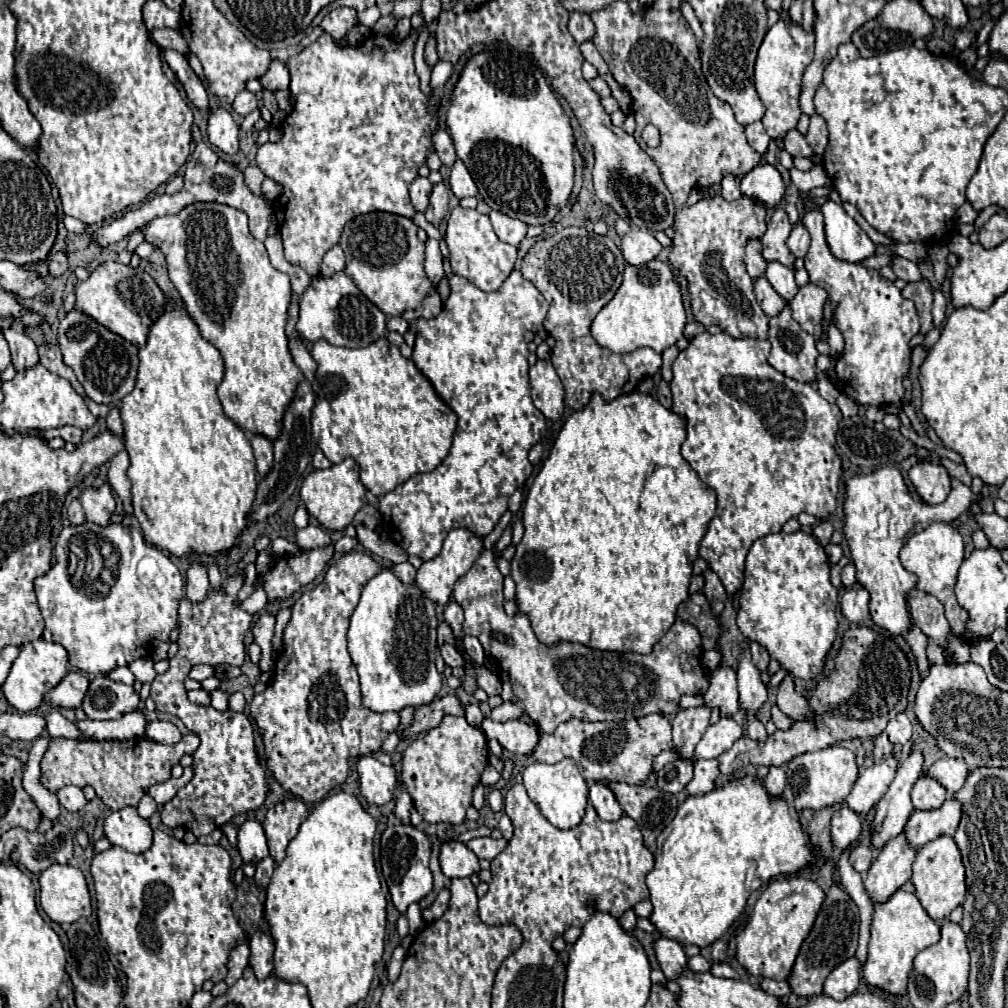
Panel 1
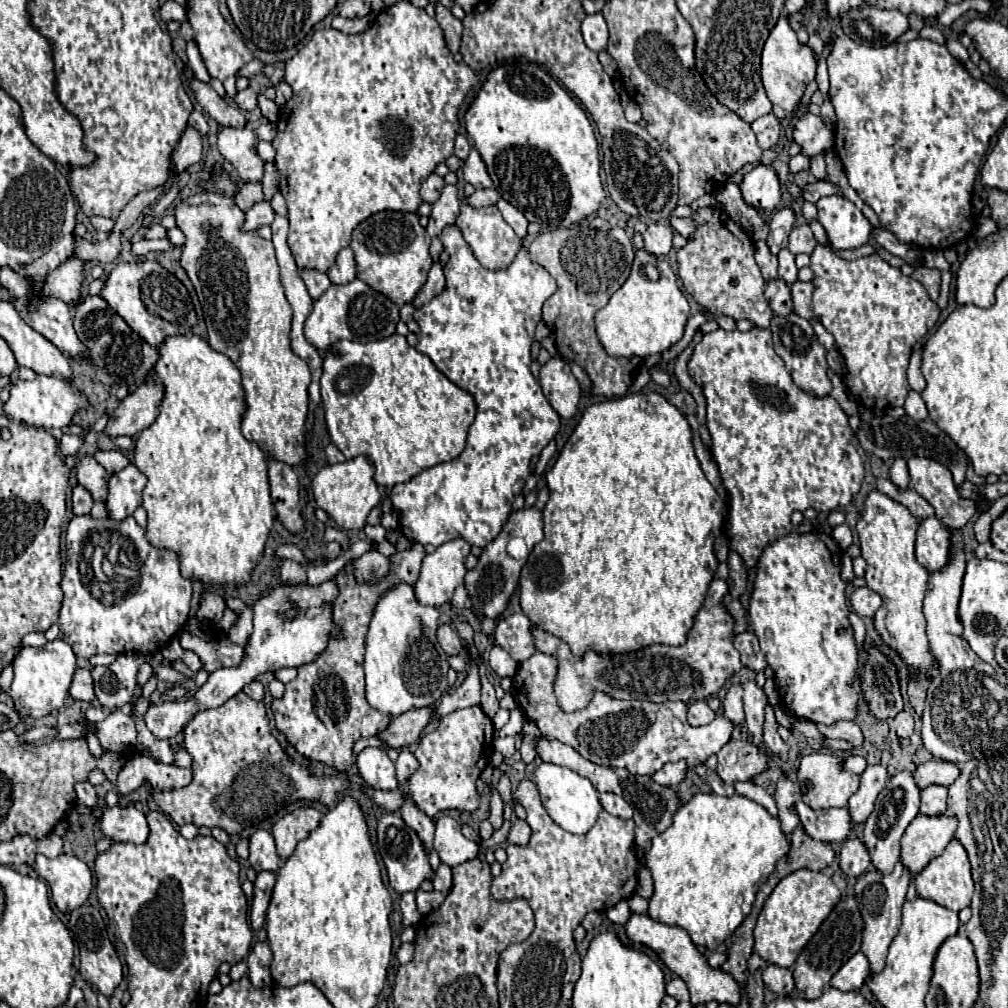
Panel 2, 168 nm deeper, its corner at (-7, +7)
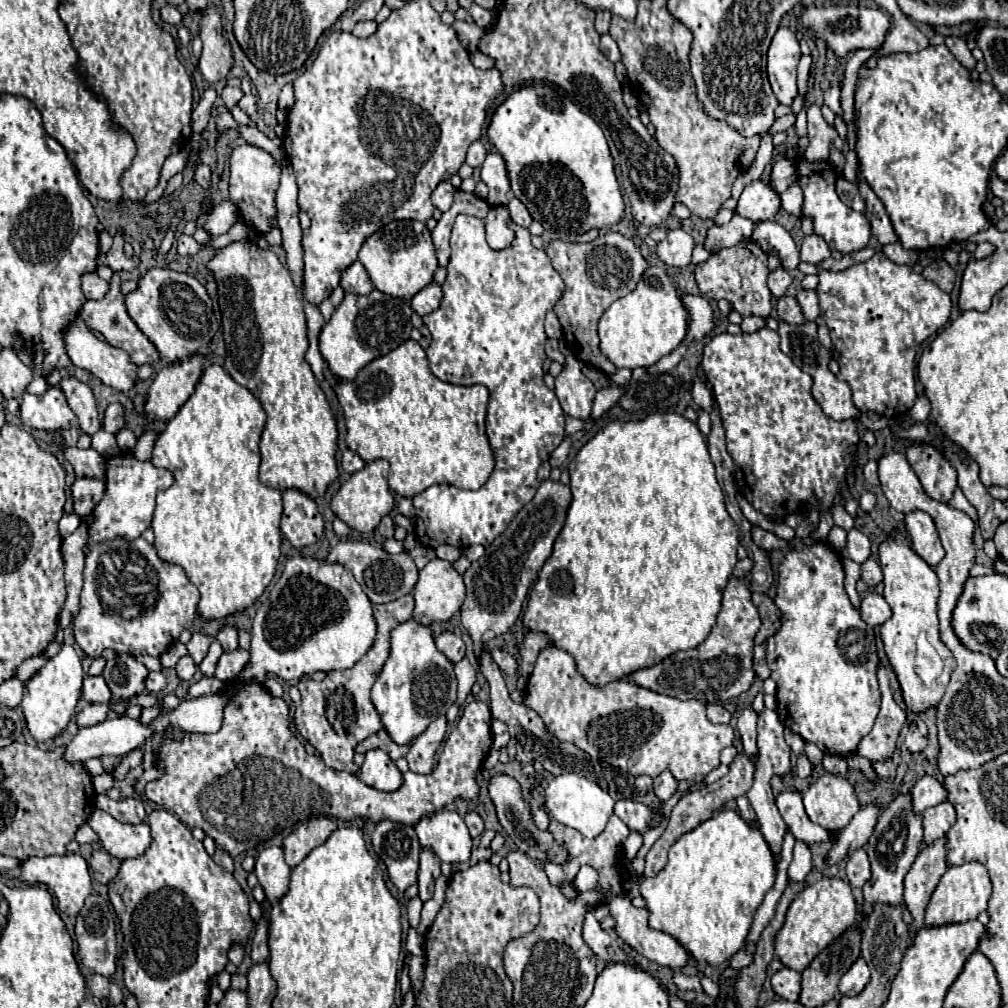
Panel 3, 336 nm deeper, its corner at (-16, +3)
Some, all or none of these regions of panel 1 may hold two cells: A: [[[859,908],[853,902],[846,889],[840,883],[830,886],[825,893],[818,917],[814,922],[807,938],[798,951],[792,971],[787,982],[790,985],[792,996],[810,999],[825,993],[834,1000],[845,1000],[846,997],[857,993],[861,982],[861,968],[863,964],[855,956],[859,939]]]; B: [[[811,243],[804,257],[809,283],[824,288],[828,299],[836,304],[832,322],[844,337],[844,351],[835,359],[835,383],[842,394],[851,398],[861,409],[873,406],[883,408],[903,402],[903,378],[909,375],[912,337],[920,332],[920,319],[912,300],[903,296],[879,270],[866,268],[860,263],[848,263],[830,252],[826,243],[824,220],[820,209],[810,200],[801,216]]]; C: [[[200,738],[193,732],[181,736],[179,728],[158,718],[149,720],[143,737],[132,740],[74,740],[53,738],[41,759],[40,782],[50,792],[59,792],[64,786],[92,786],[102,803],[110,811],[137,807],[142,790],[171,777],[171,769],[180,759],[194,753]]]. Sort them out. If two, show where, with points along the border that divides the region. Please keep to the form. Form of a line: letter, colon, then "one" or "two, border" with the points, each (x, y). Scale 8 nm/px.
A: two, border (854, 956), (842, 961), (825, 978), (822, 985), (823, 992)
B: one
C: two, border (181, 736), (173, 744), (159, 743), (145, 736), (143, 737)

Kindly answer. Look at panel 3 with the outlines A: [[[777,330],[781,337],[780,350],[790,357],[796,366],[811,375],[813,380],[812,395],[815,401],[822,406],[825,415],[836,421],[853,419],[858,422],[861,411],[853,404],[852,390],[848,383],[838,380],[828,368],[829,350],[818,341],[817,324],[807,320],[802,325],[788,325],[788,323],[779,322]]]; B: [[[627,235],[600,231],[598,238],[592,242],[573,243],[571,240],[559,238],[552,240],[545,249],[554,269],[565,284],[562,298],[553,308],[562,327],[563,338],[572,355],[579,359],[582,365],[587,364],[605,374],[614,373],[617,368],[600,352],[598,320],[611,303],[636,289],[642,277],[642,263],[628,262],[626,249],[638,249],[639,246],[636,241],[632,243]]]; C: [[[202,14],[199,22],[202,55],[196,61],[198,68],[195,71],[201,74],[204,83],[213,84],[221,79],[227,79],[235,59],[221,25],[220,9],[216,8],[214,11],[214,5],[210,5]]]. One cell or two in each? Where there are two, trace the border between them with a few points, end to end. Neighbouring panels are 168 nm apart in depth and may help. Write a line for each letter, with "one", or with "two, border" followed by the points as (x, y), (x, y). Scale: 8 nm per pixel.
A: one
B: one
C: one

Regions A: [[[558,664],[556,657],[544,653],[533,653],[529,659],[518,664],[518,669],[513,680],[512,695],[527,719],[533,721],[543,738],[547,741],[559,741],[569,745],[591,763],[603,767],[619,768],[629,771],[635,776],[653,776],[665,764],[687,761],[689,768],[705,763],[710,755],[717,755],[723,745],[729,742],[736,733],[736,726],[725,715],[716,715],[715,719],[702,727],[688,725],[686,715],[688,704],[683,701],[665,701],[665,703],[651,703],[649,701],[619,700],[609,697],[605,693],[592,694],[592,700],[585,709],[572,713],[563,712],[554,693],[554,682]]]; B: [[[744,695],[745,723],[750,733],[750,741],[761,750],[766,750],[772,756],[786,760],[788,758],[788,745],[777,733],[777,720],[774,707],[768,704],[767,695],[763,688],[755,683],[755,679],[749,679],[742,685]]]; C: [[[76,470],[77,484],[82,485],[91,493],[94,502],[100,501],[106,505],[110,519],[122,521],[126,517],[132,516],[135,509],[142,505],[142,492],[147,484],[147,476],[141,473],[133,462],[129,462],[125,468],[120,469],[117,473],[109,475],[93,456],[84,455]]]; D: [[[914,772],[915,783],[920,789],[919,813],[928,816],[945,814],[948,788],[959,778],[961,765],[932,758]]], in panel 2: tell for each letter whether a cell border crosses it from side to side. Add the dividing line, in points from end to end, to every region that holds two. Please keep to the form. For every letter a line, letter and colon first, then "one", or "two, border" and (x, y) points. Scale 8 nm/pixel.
A: one
B: two, border (768, 704), (764, 708), (761, 730), (761, 742), (766, 749)
C: two, border (110, 475), (107, 481), (107, 495), (104, 503)
D: two, border (947, 788), (942, 784), (933, 783), (920, 790)

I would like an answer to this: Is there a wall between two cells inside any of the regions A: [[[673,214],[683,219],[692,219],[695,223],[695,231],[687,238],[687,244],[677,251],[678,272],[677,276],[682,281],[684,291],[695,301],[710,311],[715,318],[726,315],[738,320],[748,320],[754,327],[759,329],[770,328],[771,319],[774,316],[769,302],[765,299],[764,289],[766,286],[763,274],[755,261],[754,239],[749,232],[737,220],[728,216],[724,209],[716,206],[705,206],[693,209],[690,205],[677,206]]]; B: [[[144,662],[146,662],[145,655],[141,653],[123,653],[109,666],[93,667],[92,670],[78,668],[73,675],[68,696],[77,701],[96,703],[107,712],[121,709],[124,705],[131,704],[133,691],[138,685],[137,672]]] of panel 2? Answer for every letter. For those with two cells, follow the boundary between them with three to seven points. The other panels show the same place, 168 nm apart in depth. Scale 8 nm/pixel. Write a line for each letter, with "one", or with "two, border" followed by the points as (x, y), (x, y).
A: one
B: two, border (91, 670), (93, 686), (95, 702)

